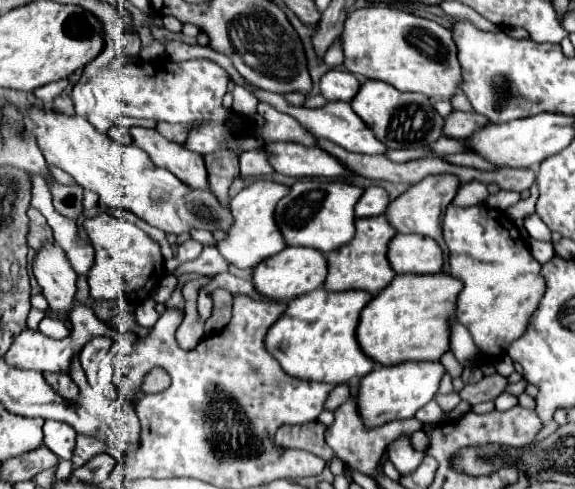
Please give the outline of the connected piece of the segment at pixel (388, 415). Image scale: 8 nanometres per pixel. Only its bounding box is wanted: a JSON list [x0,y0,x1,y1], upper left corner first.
[355,361,445,429]

